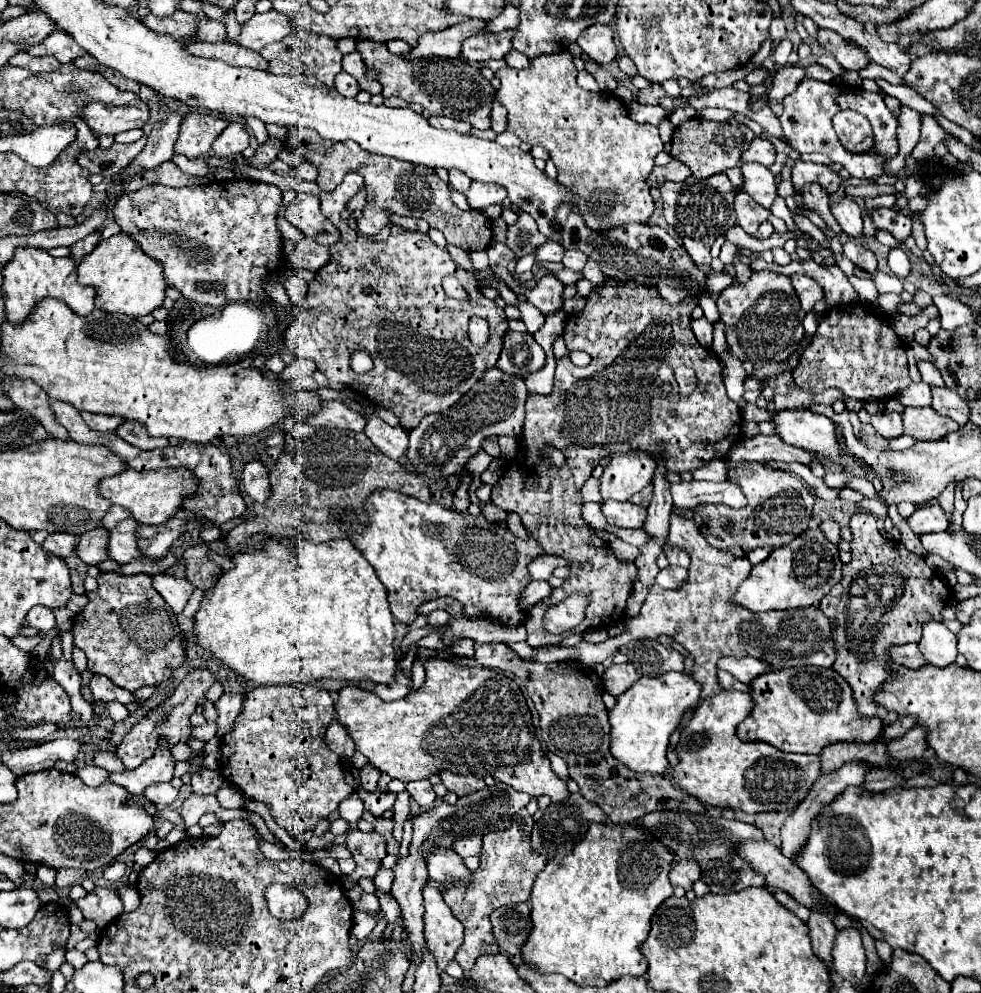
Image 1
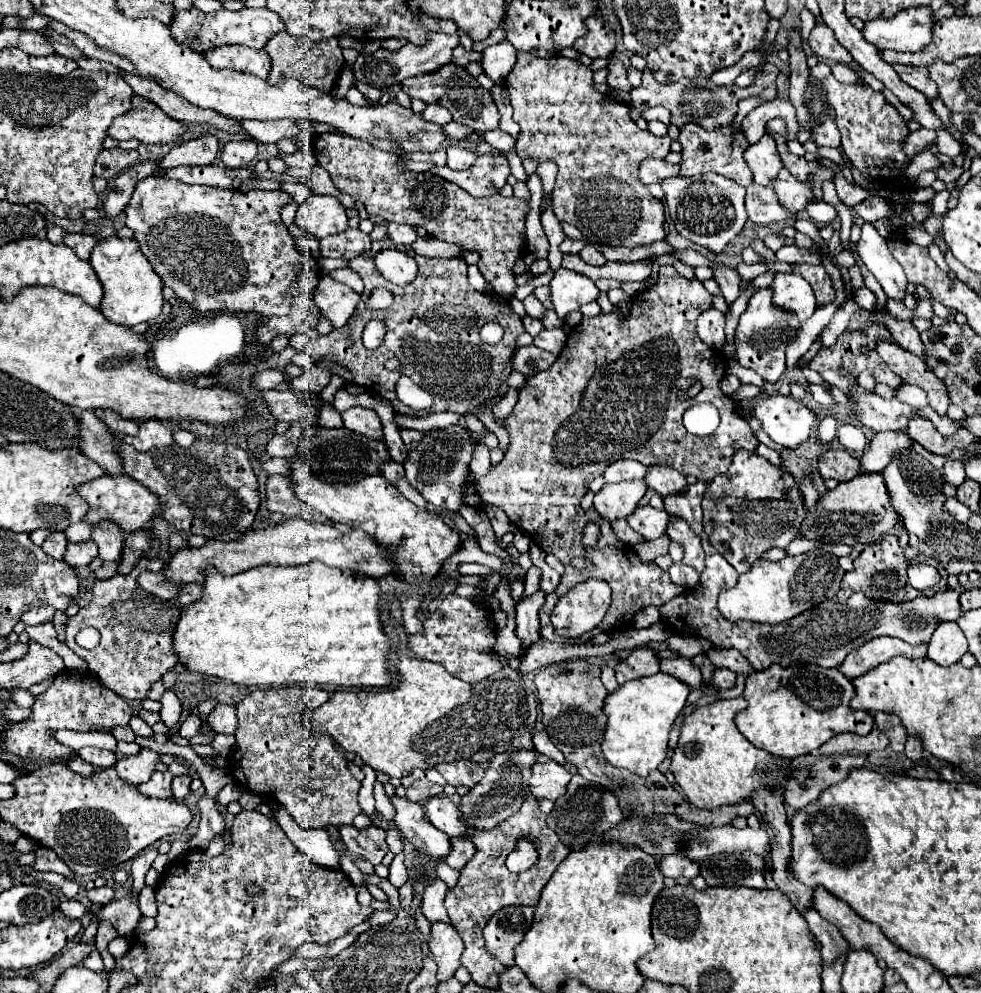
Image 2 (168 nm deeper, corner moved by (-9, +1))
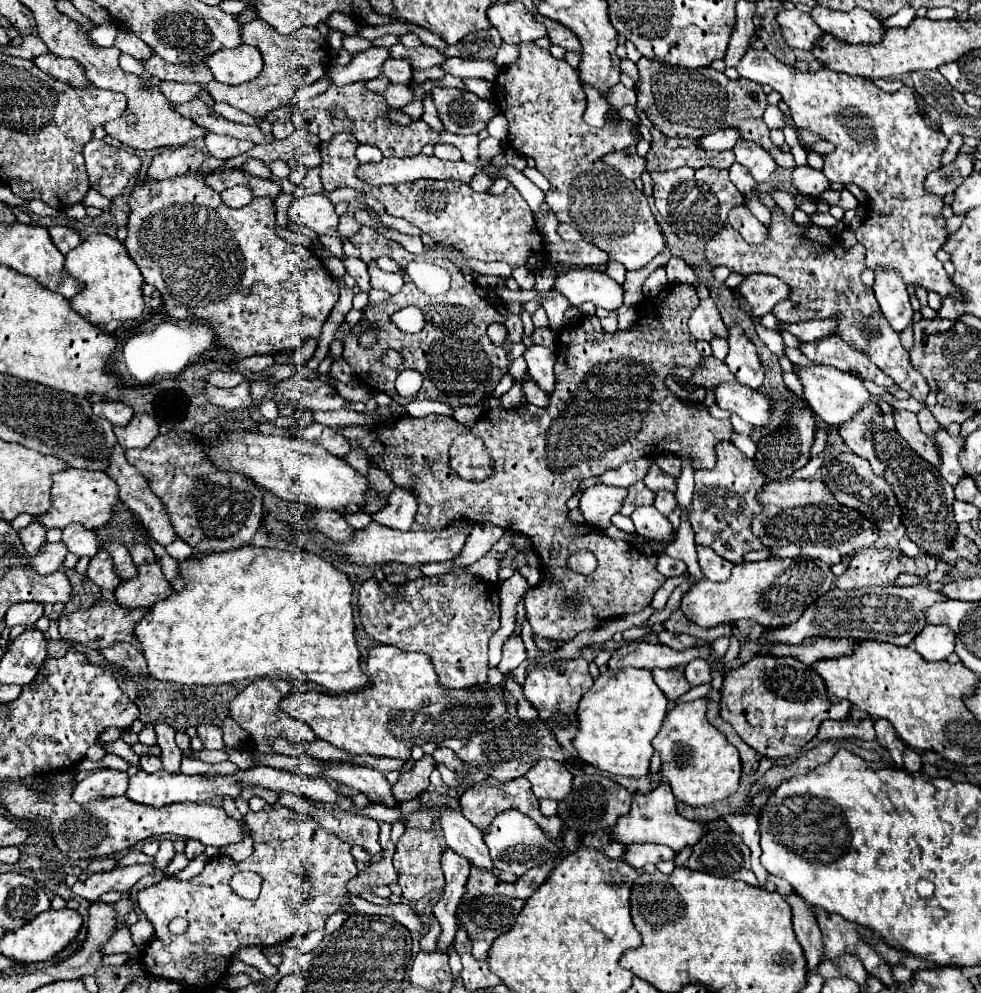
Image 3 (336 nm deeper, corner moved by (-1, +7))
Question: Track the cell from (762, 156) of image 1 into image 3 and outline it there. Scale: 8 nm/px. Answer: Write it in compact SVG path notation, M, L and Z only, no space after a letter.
M737 141L733 147L733 153L737 161L749 169L749 173L757 183L765 183L777 167L771 153L767 153L753 141Z

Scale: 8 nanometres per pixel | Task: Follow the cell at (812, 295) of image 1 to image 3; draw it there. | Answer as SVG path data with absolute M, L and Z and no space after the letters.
M747 275L735 289L737 297L745 299L753 311L755 317L763 317L765 313L771 313L771 309L787 299L787 285L779 279L779 277L771 277L771 275Z

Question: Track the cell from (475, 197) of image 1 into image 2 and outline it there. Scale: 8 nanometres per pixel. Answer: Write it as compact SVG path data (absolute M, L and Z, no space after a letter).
M485 155L483 159L477 159L473 167L465 171L451 171L449 167L435 167L433 173L459 185L473 197L491 197L491 195L497 195L499 189L507 183L511 169L507 165L507 159L487 159Z

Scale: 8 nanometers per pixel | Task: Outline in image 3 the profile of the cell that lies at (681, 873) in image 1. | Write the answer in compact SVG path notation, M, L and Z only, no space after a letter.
M643 843L643 845L627 845L623 861L633 865L635 869L643 869L645 865L657 865L659 861L671 861L675 857L673 849L657 843Z

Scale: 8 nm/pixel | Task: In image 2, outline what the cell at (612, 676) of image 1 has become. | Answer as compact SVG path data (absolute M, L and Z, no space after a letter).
M637 647L625 661L621 661L615 667L615 675L617 675L619 685L625 685L627 681L655 675L655 673L659 673L657 657L649 647Z

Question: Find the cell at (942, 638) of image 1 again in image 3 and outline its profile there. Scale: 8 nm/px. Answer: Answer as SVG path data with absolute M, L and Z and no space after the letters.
M927 625L913 641L913 649L927 661L943 661L953 653L955 633L943 625Z

